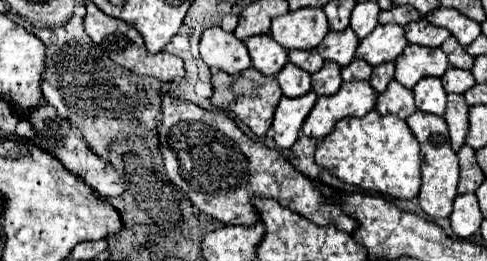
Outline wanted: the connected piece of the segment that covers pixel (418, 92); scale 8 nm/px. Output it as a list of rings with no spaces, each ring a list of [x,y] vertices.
[[[429,76],[425,80],[419,80],[413,88],[413,94],[415,94],[415,104],[421,112],[429,112],[437,116],[445,114],[447,92],[443,90],[443,84],[439,78]]]

